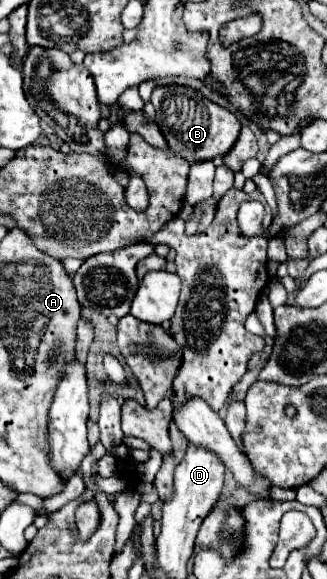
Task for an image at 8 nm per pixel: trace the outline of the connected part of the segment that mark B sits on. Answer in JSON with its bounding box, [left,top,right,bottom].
[150,85,242,163]

